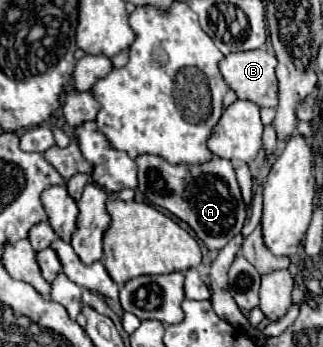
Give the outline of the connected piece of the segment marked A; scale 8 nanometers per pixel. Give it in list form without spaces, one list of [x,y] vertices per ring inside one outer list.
[[[140,155],[136,165],[138,189],[148,197],[148,201],[168,209],[180,221],[186,221],[210,251],[222,249],[234,235],[242,231],[246,221],[246,205],[236,183],[234,167],[228,159],[212,157],[200,165],[170,165],[158,155]]]

